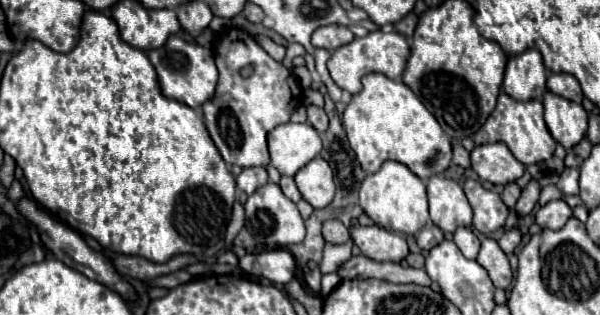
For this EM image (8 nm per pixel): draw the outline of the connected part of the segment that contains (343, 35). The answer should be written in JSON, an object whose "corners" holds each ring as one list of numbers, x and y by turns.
{"corners":[[325,25,313,33,313,45,323,47,327,51,333,51,345,43,351,43,353,39,355,35,349,31,349,27,343,27,343,25]]}

